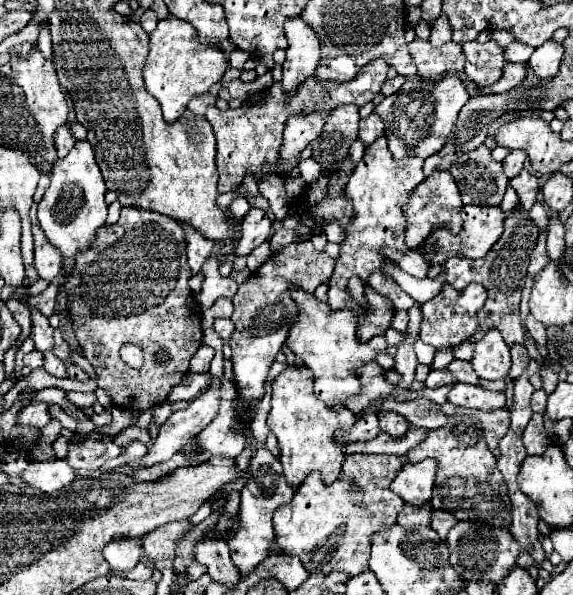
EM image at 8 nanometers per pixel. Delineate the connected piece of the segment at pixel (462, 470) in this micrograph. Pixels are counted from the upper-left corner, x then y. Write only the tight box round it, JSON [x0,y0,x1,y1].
[407,418,511,528]

